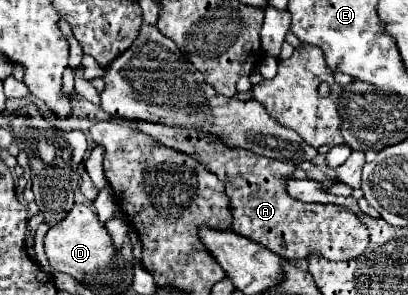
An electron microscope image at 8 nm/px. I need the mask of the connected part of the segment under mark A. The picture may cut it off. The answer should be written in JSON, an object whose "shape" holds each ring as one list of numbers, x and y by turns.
{"shape":[[135,122,135,128,153,136,165,146,195,158,219,180,223,180,227,186,225,192,231,200,233,232,265,246,273,254,279,254,287,260,299,260,307,258,309,252,317,252,327,260,353,260,367,248,367,228,357,220,355,214,337,206,305,204,287,194,285,176,295,170,293,164,247,154,245,150,231,150,223,146,223,142,215,142,215,138,199,134,199,130,169,128,149,122]]}

